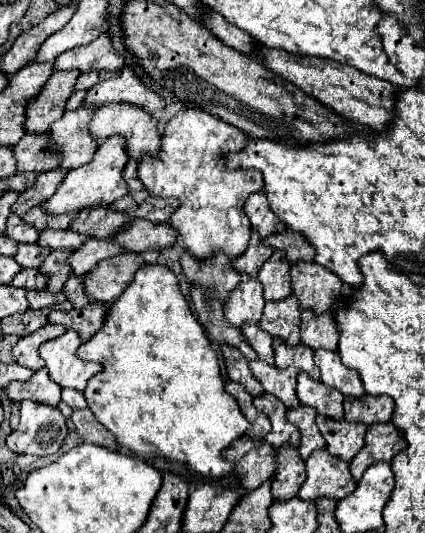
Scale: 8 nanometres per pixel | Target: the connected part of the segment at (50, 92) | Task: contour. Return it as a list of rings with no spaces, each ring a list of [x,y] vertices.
[[[65,70],[55,72],[41,94],[29,102],[27,108],[27,132],[49,132],[53,122],[57,122],[67,108],[67,100],[73,94],[75,82],[79,78],[79,70]]]

